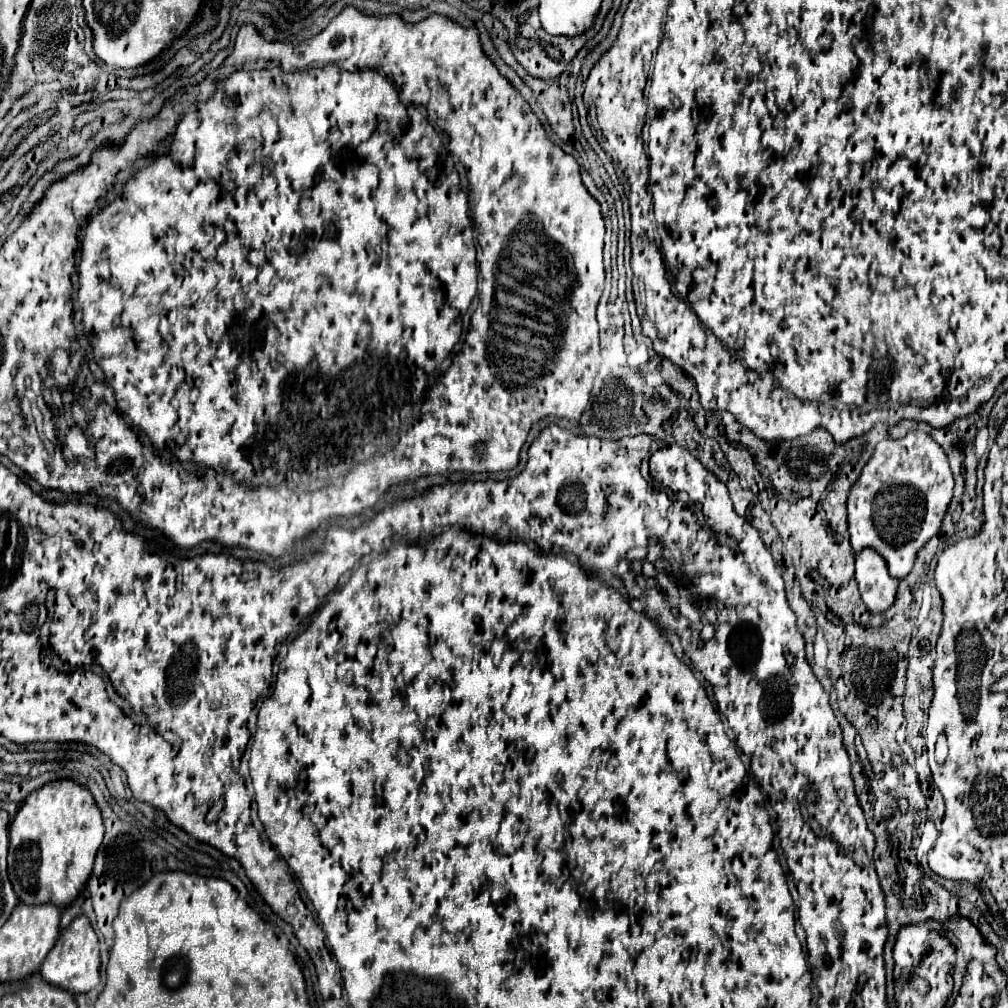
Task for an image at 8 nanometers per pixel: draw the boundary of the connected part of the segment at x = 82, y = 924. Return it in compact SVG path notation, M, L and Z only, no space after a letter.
M80 915L76 917L58 937L52 951L46 955L42 969L40 969L44 981L50 985L62 987L70 993L88 993L94 989L100 981L100 951L98 951L98 937L90 925L90 921Z

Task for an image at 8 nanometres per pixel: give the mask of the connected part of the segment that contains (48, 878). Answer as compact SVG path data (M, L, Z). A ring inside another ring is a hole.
M50 781L32 791L10 825L8 877L20 903L66 909L92 875L104 823L92 793L70 781Z

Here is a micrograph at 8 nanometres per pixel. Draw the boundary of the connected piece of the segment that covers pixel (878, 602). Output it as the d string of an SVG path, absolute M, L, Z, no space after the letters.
M864 549L864 553L856 555L856 581L868 611L884 613L894 605L900 581L890 577L884 557L876 551Z

